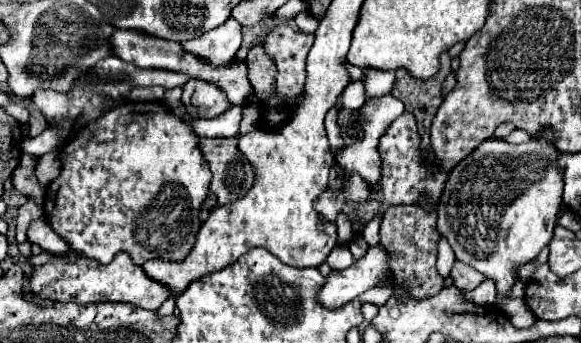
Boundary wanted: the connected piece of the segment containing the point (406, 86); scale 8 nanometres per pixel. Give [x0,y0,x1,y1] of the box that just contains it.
[394,51,450,159]

